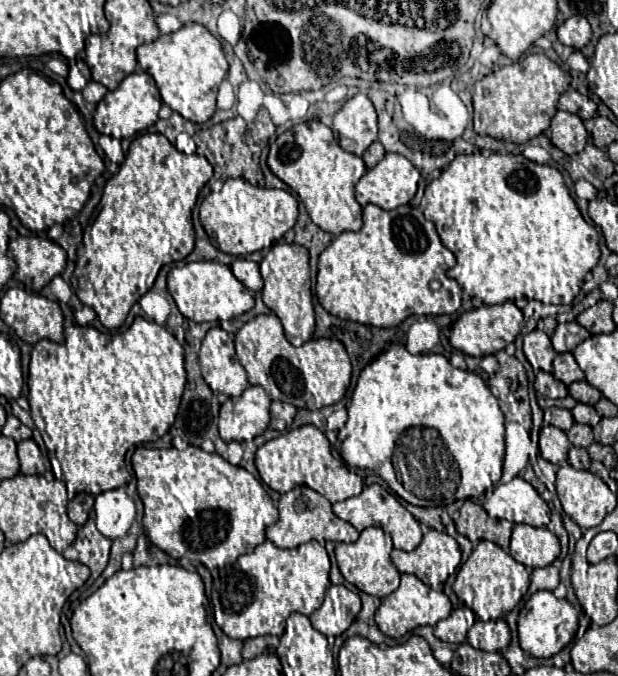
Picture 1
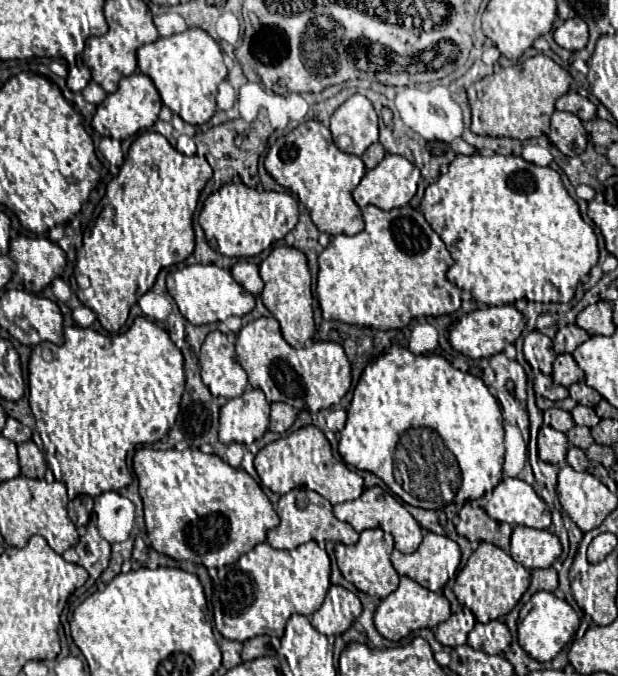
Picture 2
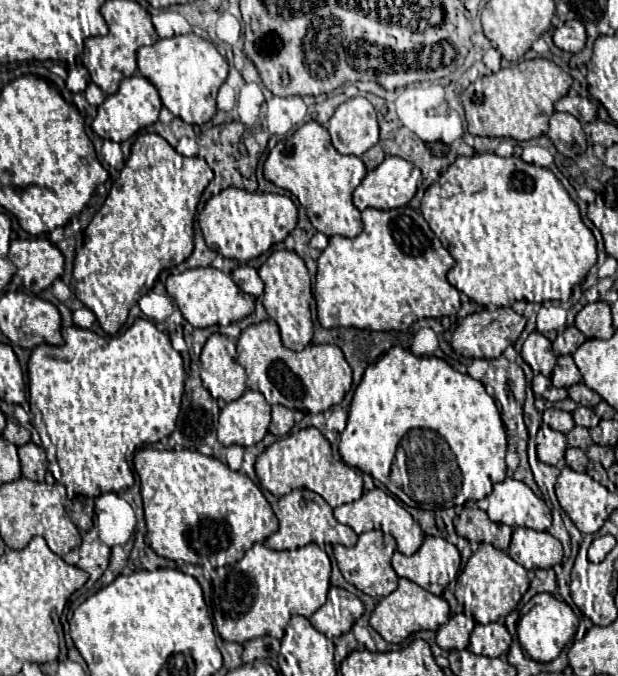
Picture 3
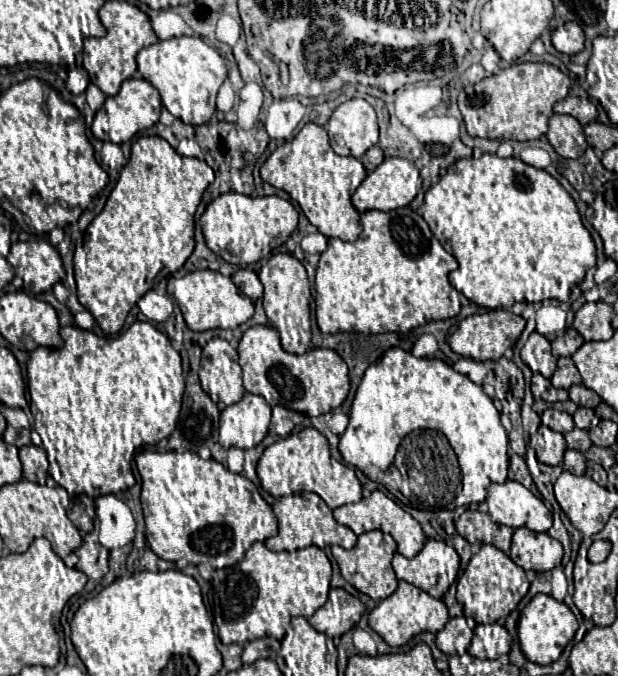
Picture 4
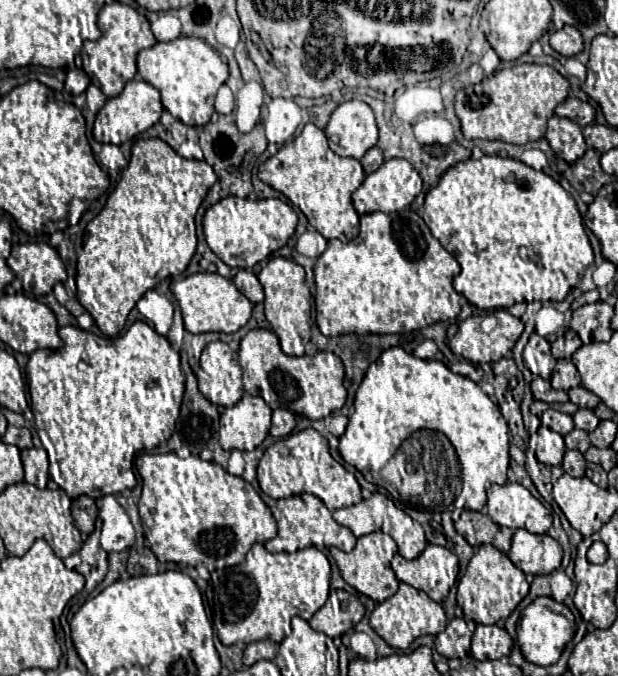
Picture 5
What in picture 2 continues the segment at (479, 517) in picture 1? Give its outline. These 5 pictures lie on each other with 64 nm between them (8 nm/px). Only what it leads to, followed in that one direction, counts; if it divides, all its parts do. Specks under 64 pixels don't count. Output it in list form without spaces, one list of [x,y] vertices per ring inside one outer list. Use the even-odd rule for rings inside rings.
[[[469,502],[464,504],[458,517],[459,522],[455,527],[459,535],[467,538],[471,543],[492,542],[504,552],[508,552],[510,532],[512,532],[508,524],[488,518],[483,508]]]

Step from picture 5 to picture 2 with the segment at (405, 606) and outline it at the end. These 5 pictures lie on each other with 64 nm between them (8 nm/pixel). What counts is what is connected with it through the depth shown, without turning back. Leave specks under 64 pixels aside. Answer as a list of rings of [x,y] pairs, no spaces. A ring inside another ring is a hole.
[[[402,576],[398,590],[394,590],[390,596],[386,596],[386,598],[380,602],[380,606],[376,608],[374,624],[376,624],[376,630],[378,630],[384,638],[398,642],[398,640],[406,638],[406,636],[408,636],[410,632],[414,632],[414,630],[438,626],[440,622],[448,620],[448,616],[450,616],[450,602],[448,602],[442,594],[430,592],[428,588],[420,586],[416,580],[412,580],[412,578],[408,578],[408,576]]]

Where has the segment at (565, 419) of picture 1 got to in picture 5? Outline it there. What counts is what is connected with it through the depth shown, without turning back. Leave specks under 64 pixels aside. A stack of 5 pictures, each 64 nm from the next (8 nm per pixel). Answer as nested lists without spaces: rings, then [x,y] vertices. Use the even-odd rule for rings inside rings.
[[[548,409],[546,411],[549,411],[552,416],[549,427],[552,428],[554,432],[558,432],[558,434],[566,436],[566,434],[574,428],[574,420],[572,420],[572,416],[568,416],[568,414],[558,412],[554,409]]]

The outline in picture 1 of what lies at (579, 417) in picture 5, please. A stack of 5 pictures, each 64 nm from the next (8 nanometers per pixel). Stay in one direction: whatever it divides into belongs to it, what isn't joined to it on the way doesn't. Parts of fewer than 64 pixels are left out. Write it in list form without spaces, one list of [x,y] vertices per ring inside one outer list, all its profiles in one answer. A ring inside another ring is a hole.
[[[576,404],[572,408],[572,416],[578,424],[588,424],[588,426],[596,426],[600,422],[600,416],[596,414],[594,406],[588,406],[588,404]]]

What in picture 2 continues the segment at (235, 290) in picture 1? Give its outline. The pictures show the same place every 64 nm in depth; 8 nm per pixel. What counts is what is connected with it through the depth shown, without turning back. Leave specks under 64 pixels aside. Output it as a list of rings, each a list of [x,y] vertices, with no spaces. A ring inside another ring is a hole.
[[[192,264],[170,272],[166,278],[166,286],[168,294],[178,304],[180,314],[196,326],[224,322],[230,316],[244,316],[254,308],[254,296],[246,292],[240,284],[236,284],[230,270],[224,270],[216,264]]]

